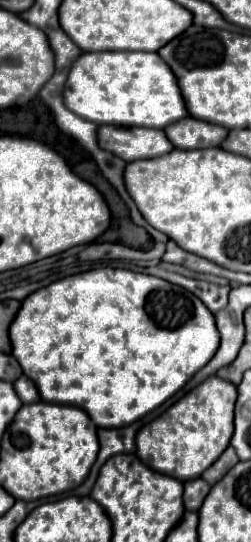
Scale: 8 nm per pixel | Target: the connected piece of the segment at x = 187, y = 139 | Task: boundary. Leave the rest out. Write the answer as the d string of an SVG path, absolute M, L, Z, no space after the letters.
M186 117L184 121L172 123L166 129L166 135L176 149L208 149L220 147L228 137L228 129L214 123L206 123L202 119Z

